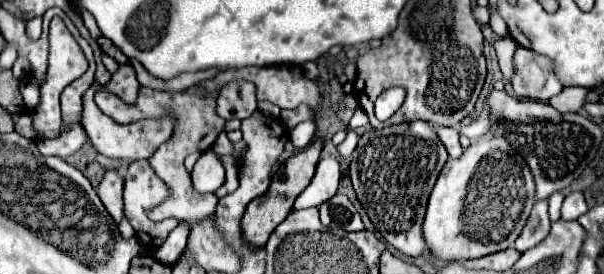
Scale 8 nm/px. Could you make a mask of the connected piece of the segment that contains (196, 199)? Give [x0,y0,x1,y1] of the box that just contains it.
[95,87,225,225]

